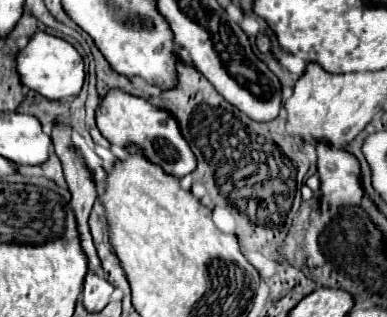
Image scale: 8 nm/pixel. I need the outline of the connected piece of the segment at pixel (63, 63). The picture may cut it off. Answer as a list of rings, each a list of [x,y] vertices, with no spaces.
[[[36,32],[30,42],[16,54],[16,70],[26,88],[48,100],[66,102],[70,96],[78,96],[84,84],[84,62],[78,50],[66,40],[46,32]]]

